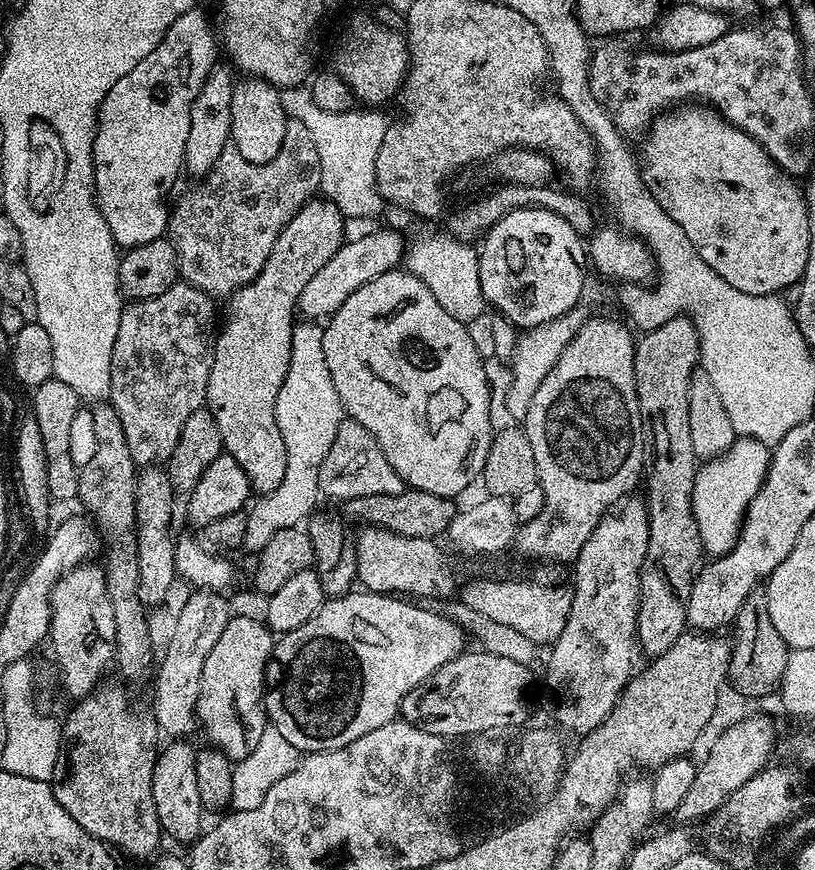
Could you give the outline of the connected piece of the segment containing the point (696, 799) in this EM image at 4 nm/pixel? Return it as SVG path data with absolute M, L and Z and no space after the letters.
M748 716L745 720L736 720L725 732L716 736L716 741L708 748L704 761L699 761L694 782L687 792L686 798L676 808L675 819L680 822L700 820L716 812L723 806L725 799L731 792L736 792L738 786L746 786L756 772L769 767L768 755L776 744L776 728L768 716Z

